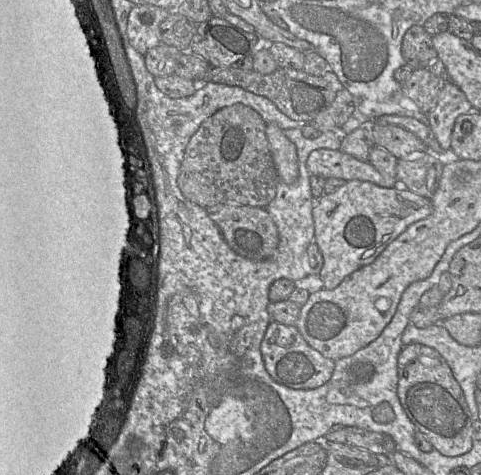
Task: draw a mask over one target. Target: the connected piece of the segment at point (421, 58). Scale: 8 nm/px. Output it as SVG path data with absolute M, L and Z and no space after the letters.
M412 26L406 31L401 44L401 54L405 64L413 71L429 68L437 59L432 36L423 26Z

